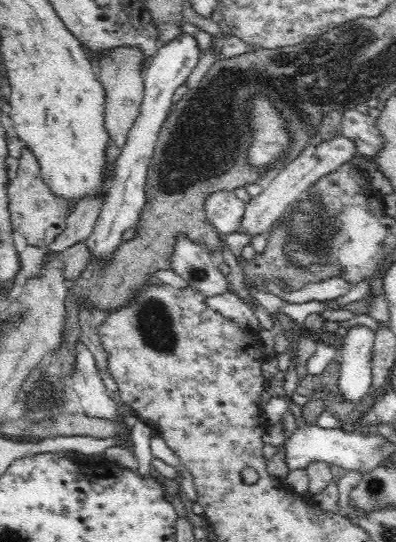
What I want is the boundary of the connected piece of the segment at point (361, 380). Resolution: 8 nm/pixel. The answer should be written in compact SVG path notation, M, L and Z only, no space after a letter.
M354 325L340 330L346 345L338 349L340 355L338 366L341 365L339 386L345 394L350 406L353 402L359 403L368 396L372 388L372 357L376 345L376 330L364 325Z

